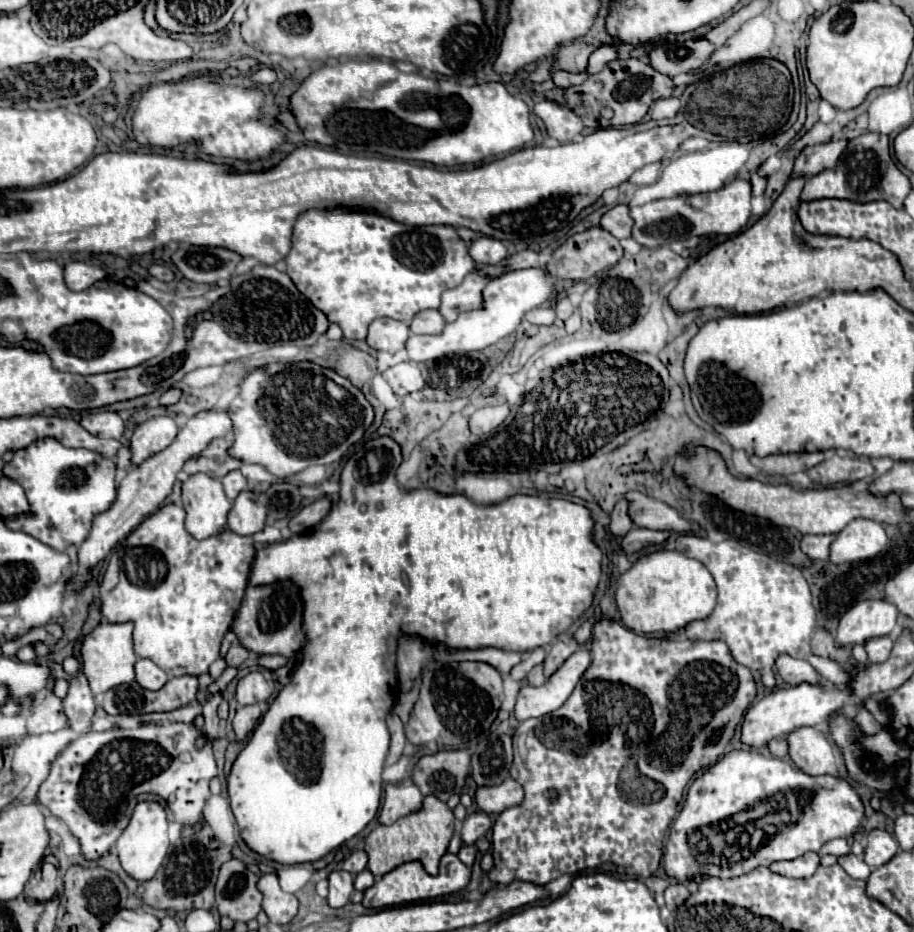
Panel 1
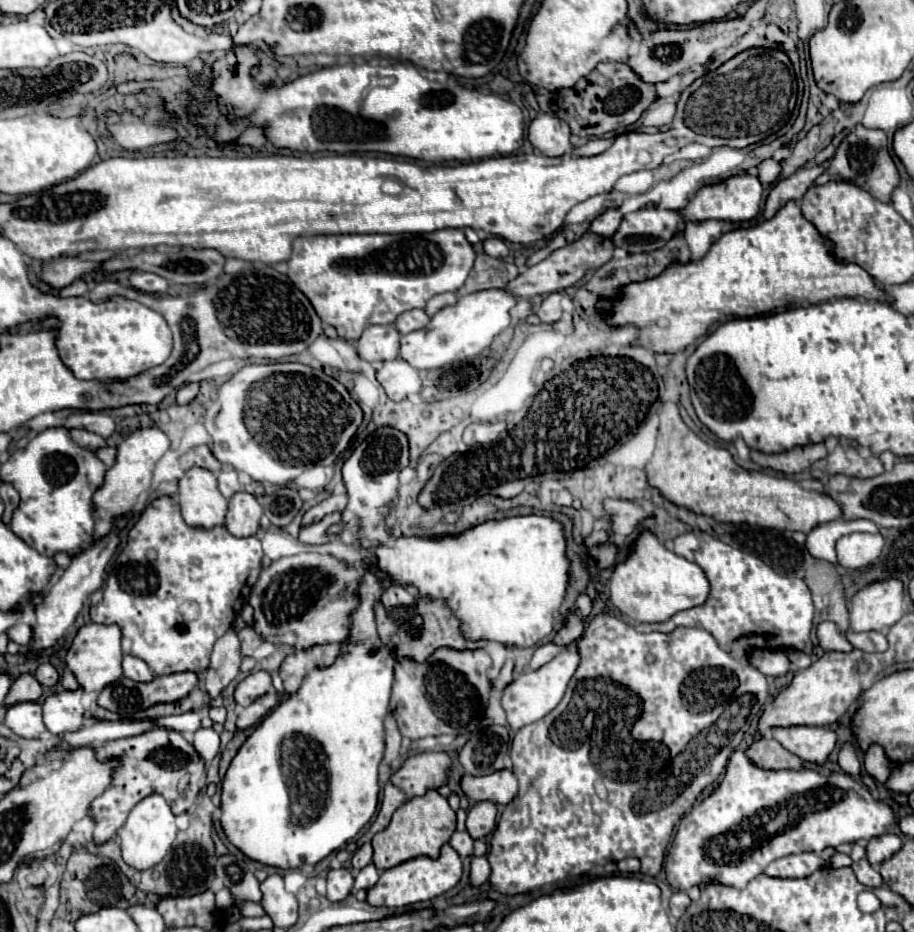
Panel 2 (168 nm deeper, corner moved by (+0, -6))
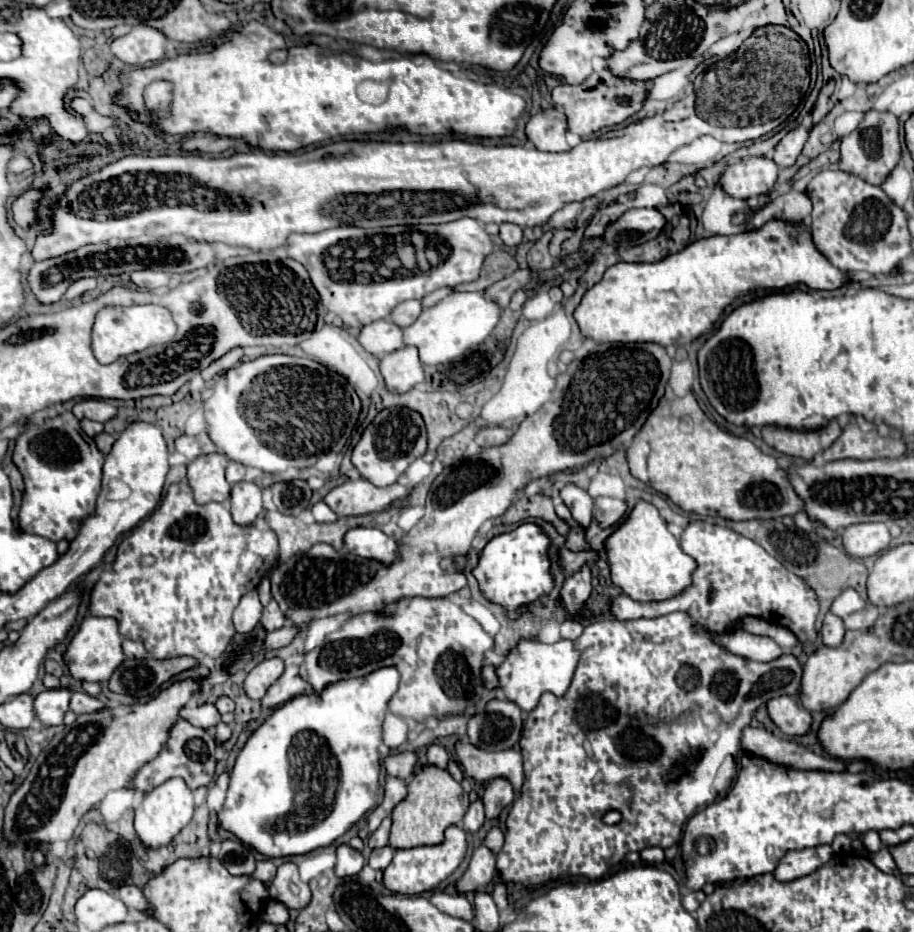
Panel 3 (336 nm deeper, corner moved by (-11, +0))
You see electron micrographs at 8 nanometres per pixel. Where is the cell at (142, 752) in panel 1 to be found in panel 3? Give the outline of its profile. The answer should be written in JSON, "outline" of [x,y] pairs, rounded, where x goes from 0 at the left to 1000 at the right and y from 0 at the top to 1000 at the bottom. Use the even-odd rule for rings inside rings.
{"outline":[[[197,770],[186,781],[186,796],[182,796],[182,800],[177,803],[177,809],[173,809],[173,813],[164,815],[147,832],[143,845],[162,851],[186,835],[199,835],[204,843],[208,843],[210,848],[219,843],[228,843],[234,835],[234,824],[236,824],[234,805],[236,805],[236,796],[225,783],[214,781],[208,775]]]}

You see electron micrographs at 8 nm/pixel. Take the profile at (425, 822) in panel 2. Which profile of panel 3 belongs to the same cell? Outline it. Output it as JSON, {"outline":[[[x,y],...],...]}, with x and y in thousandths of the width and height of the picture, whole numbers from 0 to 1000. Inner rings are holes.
{"outline":[[[464,822],[451,835],[451,839],[446,839],[446,856],[442,861],[438,861],[429,871],[427,908],[431,912],[446,912],[446,910],[455,910],[455,908],[484,906],[486,891],[490,886],[503,884],[512,865],[514,865],[512,852],[490,830],[490,826],[481,826],[477,822]]]}

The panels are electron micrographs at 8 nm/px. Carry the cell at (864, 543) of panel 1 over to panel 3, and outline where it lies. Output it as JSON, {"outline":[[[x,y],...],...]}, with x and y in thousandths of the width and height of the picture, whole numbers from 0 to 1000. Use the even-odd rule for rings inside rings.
{"outline":[[[932,562],[921,569],[923,590],[934,599],[952,599],[974,586],[976,575],[969,562]]]}

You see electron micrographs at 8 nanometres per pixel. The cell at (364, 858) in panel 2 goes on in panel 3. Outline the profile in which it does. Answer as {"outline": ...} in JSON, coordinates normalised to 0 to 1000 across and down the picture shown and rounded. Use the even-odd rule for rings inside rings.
{"outline":[[[427,878],[418,880],[416,888],[414,888],[411,893],[405,895],[405,899],[403,899],[403,908],[405,908],[407,912],[409,912],[409,910],[418,910],[418,908],[422,908],[422,906],[425,906],[425,893],[427,893]]]}

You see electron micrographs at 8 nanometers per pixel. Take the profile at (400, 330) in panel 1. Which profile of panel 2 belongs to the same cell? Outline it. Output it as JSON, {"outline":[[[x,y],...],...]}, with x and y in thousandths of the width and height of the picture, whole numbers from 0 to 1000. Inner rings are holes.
{"outline":[[[430,348],[402,350],[391,365],[391,378],[402,388],[432,386],[437,382],[437,363],[439,358]]]}

